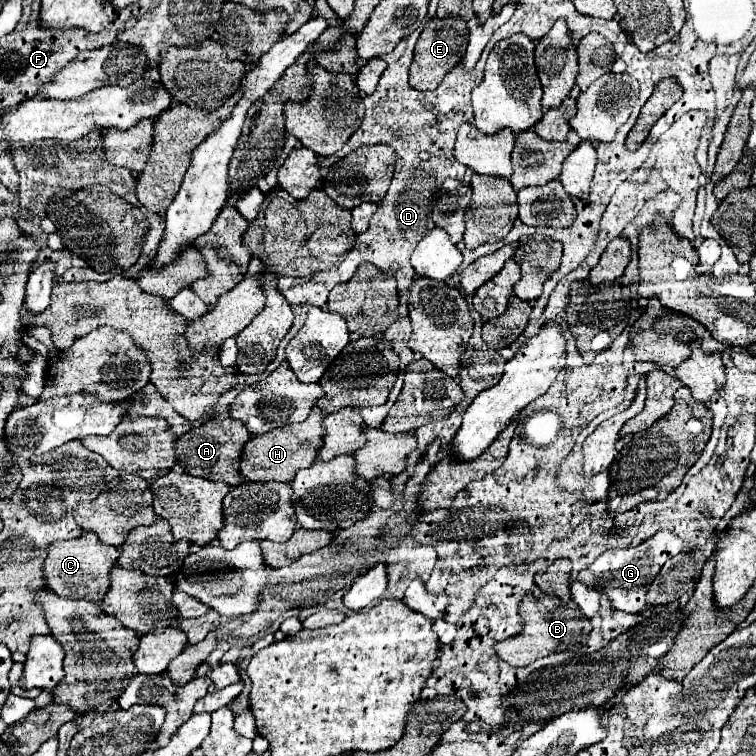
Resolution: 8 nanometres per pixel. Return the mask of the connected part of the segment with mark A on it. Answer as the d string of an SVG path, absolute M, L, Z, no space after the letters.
M212 418L210 422L192 428L176 442L176 454L178 462L186 468L188 474L212 480L212 482L224 482L228 486L238 486L244 482L244 476L240 474L240 456L244 444L252 438L252 434L246 430L246 426L240 420L234 418Z

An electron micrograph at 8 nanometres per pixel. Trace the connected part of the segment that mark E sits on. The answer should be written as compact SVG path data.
M434 18L426 24L414 50L414 62L410 66L410 86L416 90L436 90L442 78L462 62L468 46L468 26L460 18Z

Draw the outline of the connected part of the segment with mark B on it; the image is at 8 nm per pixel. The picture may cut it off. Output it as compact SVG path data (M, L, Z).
M544 594L542 598L524 598L522 606L522 622L524 622L524 632L520 636L508 638L504 642L496 644L496 652L502 660L506 660L512 666L528 666L538 658L550 656L554 652L562 652L562 650L580 650L590 632L592 632L592 624L590 620L582 614L582 610L570 600L564 602L556 596L548 596Z

